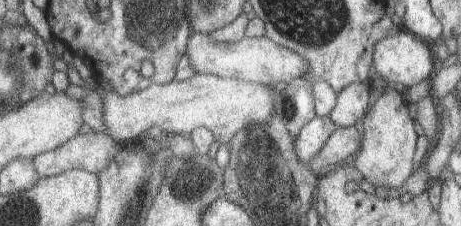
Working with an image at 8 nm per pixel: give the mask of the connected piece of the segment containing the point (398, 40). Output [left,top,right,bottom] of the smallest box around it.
[374,32,434,88]

